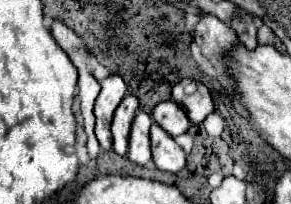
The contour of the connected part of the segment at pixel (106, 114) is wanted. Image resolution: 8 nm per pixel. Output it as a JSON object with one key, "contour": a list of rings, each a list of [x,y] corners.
{"contour":[[[112,74],[110,78],[102,80],[102,90],[96,98],[96,106],[94,106],[94,114],[96,114],[96,138],[102,146],[102,150],[112,150],[112,132],[110,132],[110,124],[112,124],[112,116],[114,110],[118,108],[118,104],[122,102],[124,94],[126,94],[126,84],[120,76]]]}

